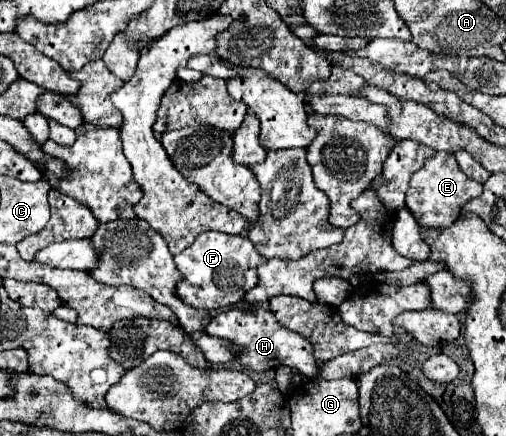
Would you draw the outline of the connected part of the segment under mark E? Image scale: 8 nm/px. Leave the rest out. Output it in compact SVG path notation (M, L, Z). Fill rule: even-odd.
M439 151L435 157L431 157L431 161L427 161L427 165L423 165L423 169L413 173L409 191L407 191L407 207L411 209L411 213L419 225L445 229L457 219L457 213L463 209L463 205L469 199L479 197L481 189L483 189L481 183L469 179L459 169L453 153L449 155L449 153Z

